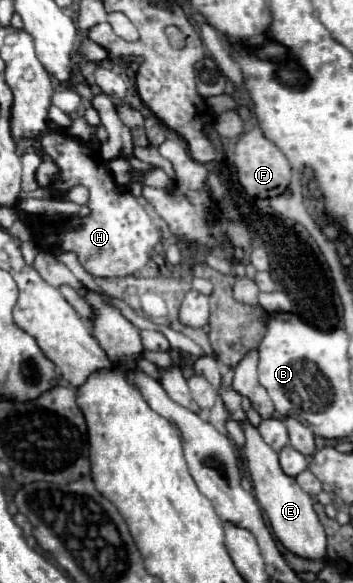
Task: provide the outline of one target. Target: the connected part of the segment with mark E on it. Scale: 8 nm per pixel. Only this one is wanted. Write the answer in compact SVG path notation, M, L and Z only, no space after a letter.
M205 356L205 358L199 358L195 362L195 372L201 376L205 376L211 386L219 392L225 408L229 410L231 418L241 426L243 434L245 434L245 446L243 446L243 454L245 454L245 460L247 460L247 468L249 468L249 474L251 474L251 482L253 482L253 490L255 490L255 498L261 506L261 510L265 512L265 516L269 518L269 524L273 528L273 534L279 538L279 542L303 556L303 558L323 558L325 556L325 546L327 546L327 538L325 538L325 530L313 510L313 498L307 496L307 492L303 492L303 488L299 488L297 480L287 476L281 466L279 466L279 458L277 458L277 452L261 438L259 430L249 422L245 410L241 408L241 394L235 392L233 388L225 388L223 384L223 378L217 370L217 360L215 356Z

